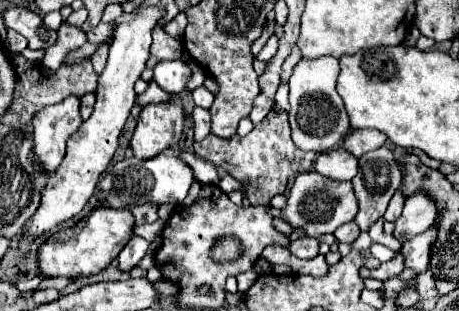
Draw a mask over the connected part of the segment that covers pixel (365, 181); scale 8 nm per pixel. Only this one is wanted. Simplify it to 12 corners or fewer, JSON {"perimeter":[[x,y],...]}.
{"perimeter":[[387,146],[359,158],[355,222],[367,232],[401,184]]}

